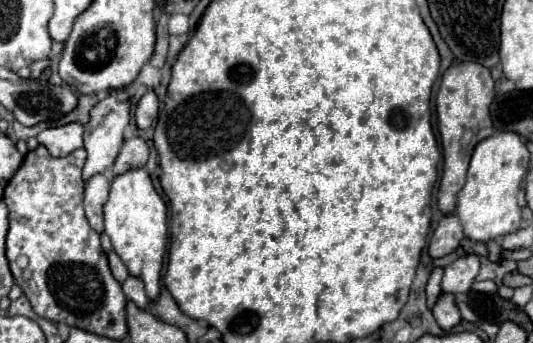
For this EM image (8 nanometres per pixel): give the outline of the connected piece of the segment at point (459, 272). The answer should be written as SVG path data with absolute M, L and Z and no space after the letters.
M466 255L456 259L444 269L442 293L454 293L454 295L468 293L470 285L474 283L474 277L478 275L478 269L480 269L480 261L476 255Z

